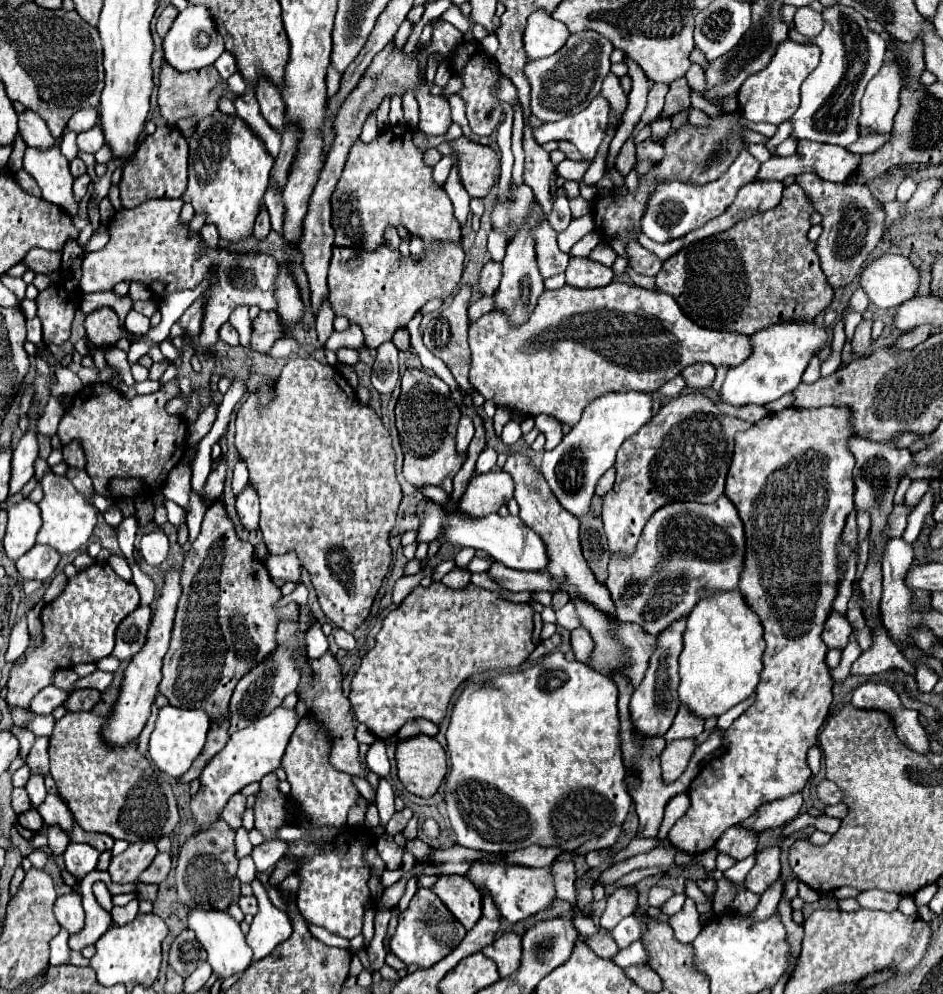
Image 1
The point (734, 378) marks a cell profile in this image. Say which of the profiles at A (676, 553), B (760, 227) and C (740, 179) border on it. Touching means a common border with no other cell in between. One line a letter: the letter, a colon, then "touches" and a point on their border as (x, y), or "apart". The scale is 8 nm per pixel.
A: apart
B: touches (782, 319)
C: apart

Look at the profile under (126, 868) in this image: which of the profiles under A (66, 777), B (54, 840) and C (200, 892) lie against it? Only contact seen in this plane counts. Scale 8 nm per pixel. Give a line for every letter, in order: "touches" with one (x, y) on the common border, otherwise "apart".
A: touches (142, 839)
B: apart
C: apart

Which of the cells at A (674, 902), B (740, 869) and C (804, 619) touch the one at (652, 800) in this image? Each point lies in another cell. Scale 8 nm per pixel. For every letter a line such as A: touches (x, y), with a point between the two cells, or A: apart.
A: apart
B: apart
C: touches (693, 779)

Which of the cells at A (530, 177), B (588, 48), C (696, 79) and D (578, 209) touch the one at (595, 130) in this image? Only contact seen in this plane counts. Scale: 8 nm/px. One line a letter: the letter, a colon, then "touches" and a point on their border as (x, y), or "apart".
A: touches (533, 137)
B: touches (572, 114)
C: apart
D: apart

